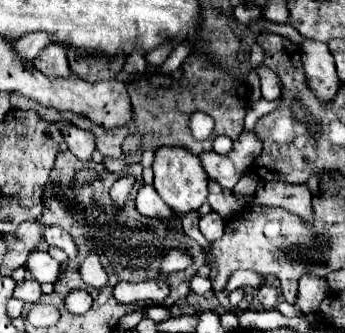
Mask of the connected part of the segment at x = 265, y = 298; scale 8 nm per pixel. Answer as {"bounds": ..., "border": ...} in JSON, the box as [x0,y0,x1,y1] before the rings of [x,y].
{"bounds":[258,286,278,308],"border":[[[262,286],[262,288],[258,288],[258,300],[264,308],[276,308],[278,306],[278,290],[274,286]]]}

